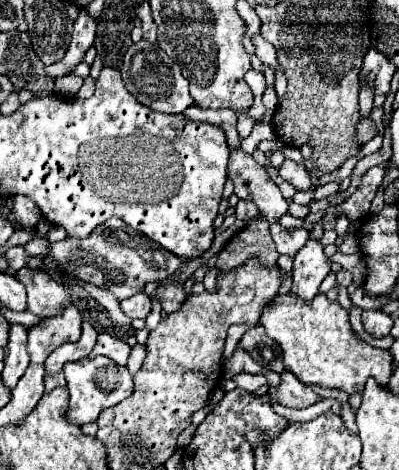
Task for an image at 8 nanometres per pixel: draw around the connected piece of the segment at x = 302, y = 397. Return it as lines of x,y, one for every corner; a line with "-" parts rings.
284,371
280,387
278,389
268,389
268,393
276,401
280,401
282,405
294,407
294,409
304,409
304,407
310,407
310,405
322,401
322,397
318,393
314,393
308,385
300,383
296,379
296,375
290,373
290,371

